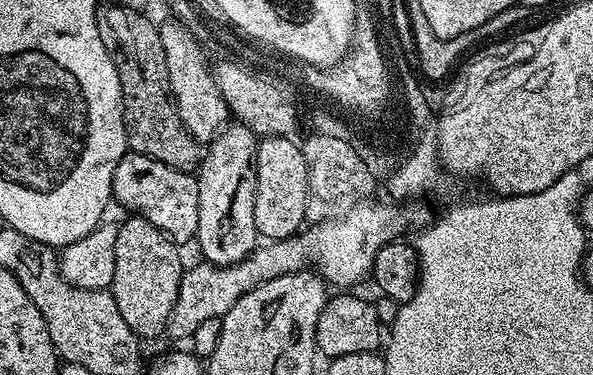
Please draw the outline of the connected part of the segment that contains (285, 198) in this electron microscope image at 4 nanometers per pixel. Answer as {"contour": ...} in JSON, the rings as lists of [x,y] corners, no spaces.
{"contour":[[[271,135],[257,144],[257,192],[255,193],[255,225],[262,240],[289,239],[302,230],[305,206],[311,200],[307,161],[302,148],[292,138]]]}

